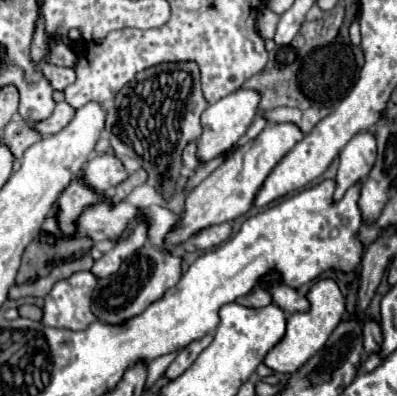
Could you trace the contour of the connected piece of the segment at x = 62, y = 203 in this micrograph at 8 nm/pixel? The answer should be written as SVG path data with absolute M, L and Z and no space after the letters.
M80 175L70 181L70 185L60 193L52 209L60 209L60 229L64 229L64 237L74 237L78 229L78 219L88 205L96 205L96 201L102 201L104 197L96 193L96 189L88 189L84 181L80 181Z

